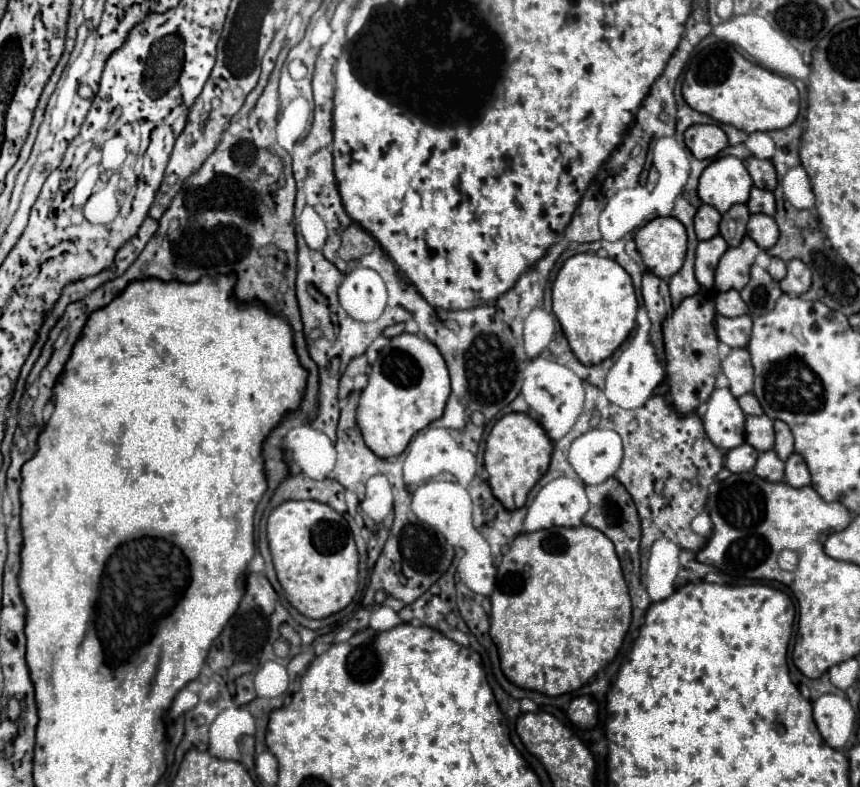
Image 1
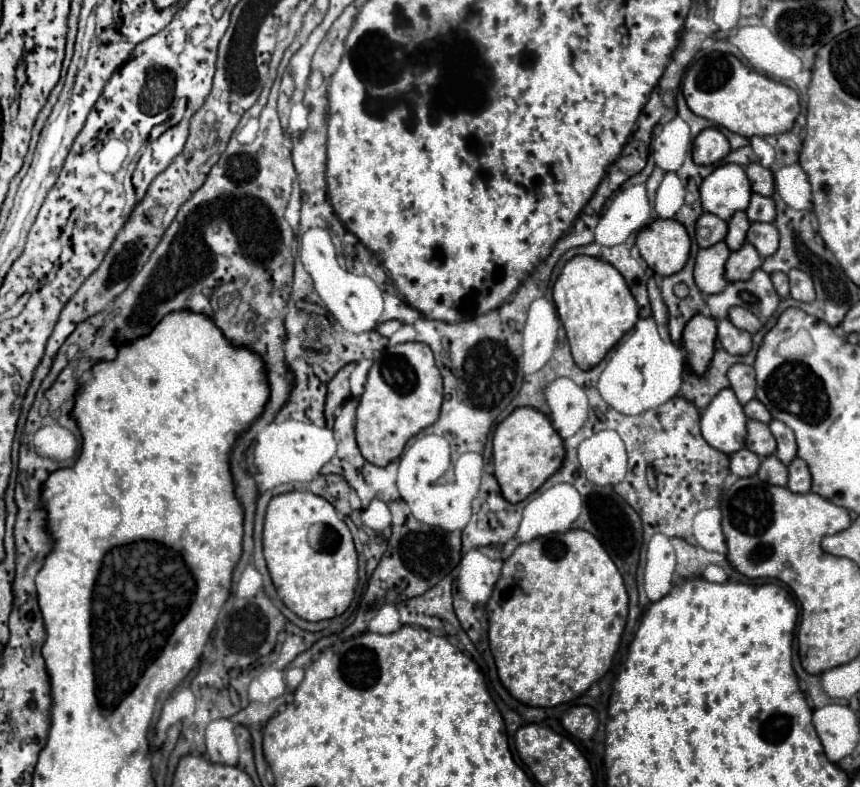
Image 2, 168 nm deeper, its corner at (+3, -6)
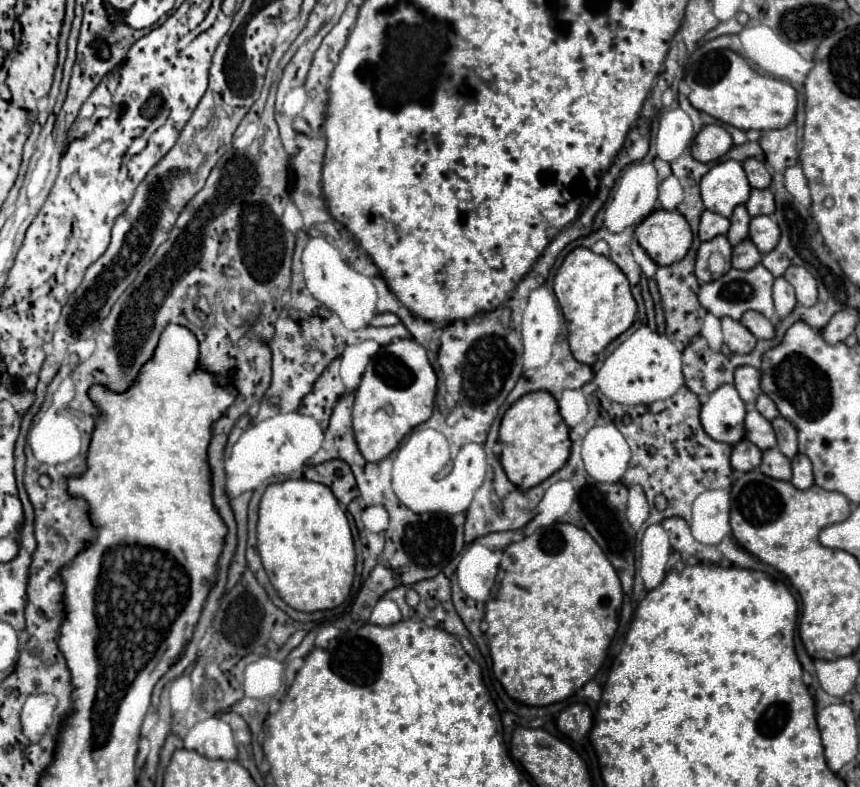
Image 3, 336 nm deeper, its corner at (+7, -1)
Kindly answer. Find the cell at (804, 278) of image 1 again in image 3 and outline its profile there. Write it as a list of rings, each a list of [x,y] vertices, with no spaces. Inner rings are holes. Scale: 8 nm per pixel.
[[[790,266],[786,270],[784,278],[794,286],[800,306],[814,306],[816,304],[816,300],[818,300],[816,278],[808,270],[804,270],[804,266]]]

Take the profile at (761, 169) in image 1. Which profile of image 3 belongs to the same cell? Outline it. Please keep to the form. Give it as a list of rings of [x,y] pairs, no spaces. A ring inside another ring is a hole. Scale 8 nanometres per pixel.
[[[748,158],[744,162],[744,170],[748,174],[748,180],[750,180],[752,188],[768,188],[770,186],[772,176],[770,176],[770,172],[768,172],[764,162],[760,162],[756,158]]]

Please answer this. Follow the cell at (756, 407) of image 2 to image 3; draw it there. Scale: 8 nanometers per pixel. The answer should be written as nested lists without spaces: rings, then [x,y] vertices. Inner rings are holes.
[[[760,394],[760,396],[758,396],[758,402],[756,402],[754,408],[756,408],[764,418],[768,418],[768,420],[774,420],[774,418],[780,416],[780,412],[776,410],[776,404],[774,404],[772,398],[768,398],[766,394]]]

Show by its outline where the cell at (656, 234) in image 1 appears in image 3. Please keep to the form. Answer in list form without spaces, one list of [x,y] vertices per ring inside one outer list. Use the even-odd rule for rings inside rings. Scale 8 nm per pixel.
[[[656,210],[636,226],[636,240],[658,266],[680,262],[692,246],[686,218],[676,210]]]

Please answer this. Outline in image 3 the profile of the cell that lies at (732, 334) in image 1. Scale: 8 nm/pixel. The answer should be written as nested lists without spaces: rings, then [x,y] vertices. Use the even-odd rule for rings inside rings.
[[[732,318],[722,320],[722,332],[724,332],[726,346],[734,354],[750,354],[758,342],[756,336],[746,326],[742,326],[740,322],[736,322]]]

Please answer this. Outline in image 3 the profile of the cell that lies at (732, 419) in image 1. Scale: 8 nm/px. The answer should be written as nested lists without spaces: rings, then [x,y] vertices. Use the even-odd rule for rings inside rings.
[[[728,384],[710,394],[708,402],[702,406],[700,420],[710,438],[736,444],[744,438],[744,416],[746,404],[738,396],[736,388]]]

